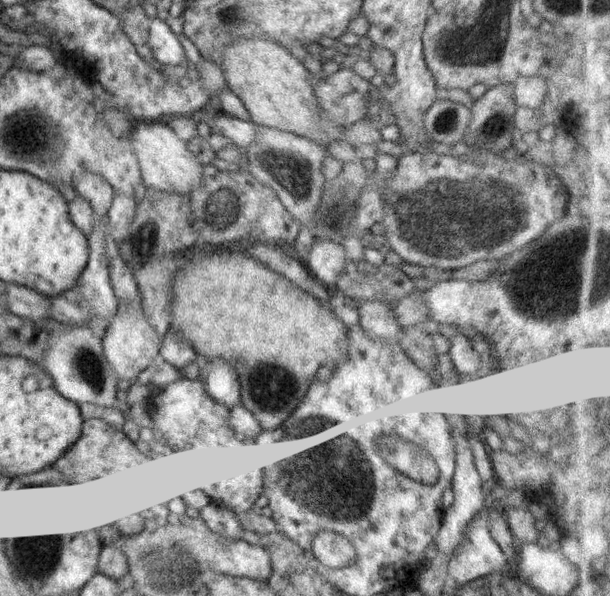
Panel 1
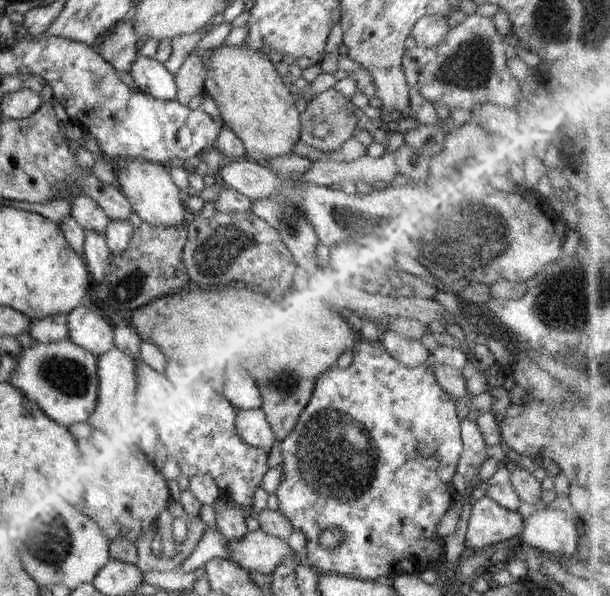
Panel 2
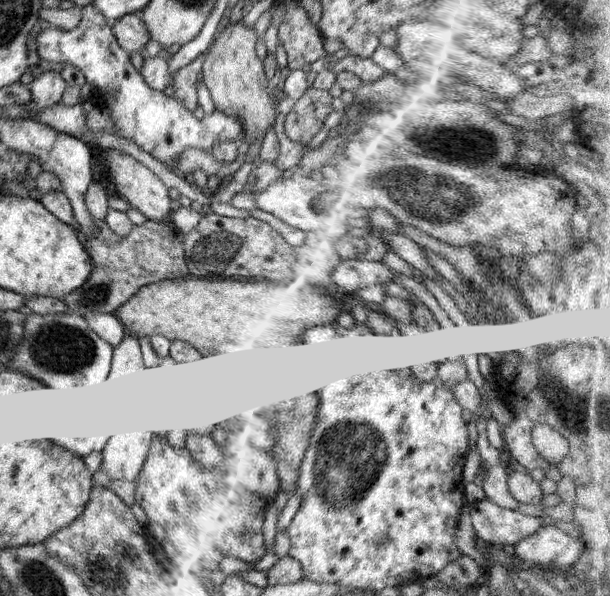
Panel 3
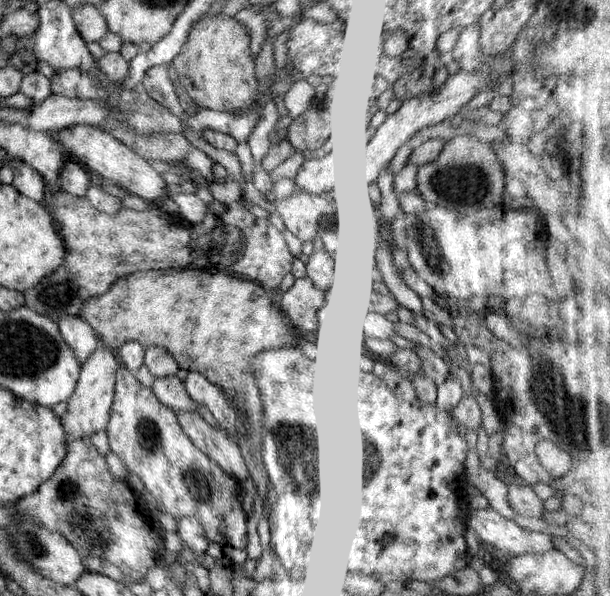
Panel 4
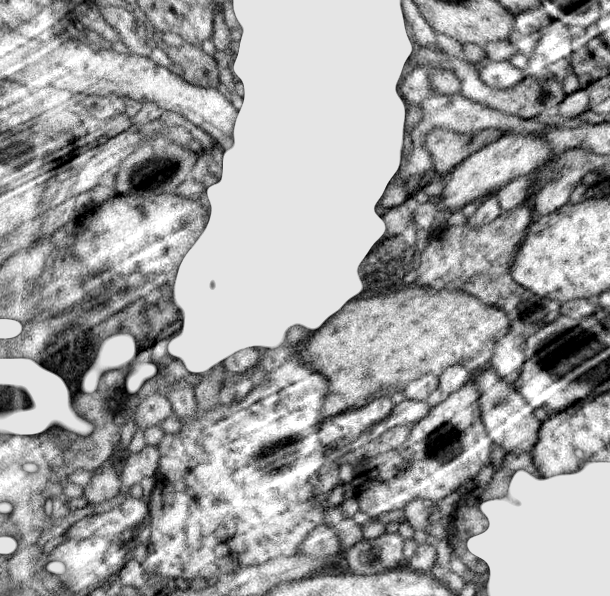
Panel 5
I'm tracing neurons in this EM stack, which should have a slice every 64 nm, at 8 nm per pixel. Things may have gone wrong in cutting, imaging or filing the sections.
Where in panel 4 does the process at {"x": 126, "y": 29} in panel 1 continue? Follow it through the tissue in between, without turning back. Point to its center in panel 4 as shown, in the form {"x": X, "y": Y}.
{"x": 90, "y": 22}

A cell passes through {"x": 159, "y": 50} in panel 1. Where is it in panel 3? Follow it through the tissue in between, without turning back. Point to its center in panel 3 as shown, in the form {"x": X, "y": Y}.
{"x": 155, "y": 72}

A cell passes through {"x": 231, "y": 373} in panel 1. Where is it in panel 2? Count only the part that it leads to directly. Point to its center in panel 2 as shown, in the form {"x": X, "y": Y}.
{"x": 241, "y": 390}

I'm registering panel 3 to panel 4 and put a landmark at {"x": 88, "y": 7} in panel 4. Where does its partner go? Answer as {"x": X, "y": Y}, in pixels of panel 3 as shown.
{"x": 124, "y": 13}

